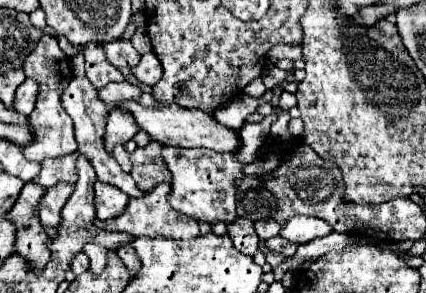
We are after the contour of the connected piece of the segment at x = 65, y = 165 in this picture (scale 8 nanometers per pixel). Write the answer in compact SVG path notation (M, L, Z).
M71 153L71 155L65 155L65 157L41 161L41 173L33 179L33 183L43 185L43 187L51 187L59 181L75 183L77 181L77 167L75 167L77 155L79 153Z

